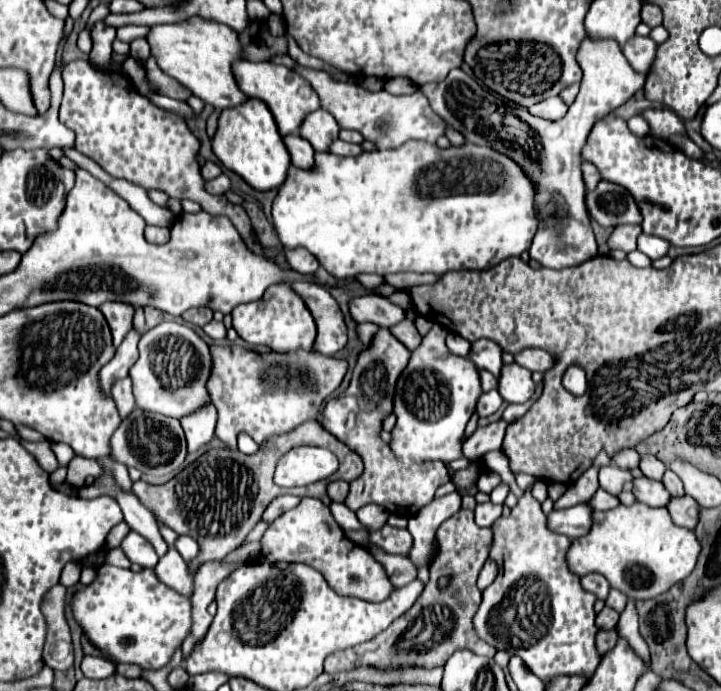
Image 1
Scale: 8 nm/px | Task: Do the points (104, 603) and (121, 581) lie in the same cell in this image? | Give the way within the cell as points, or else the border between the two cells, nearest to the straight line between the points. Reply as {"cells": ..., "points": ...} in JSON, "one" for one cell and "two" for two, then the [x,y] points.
{"cells":"one","points":[[111,593]]}

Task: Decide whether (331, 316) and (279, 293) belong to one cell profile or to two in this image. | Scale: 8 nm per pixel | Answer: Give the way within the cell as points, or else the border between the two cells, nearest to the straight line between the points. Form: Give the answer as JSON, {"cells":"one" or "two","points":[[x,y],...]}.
{"cells":"two","points":[[292,283],[292,288],[300,295],[304,304],[310,309],[316,323],[317,336],[313,349]]}

